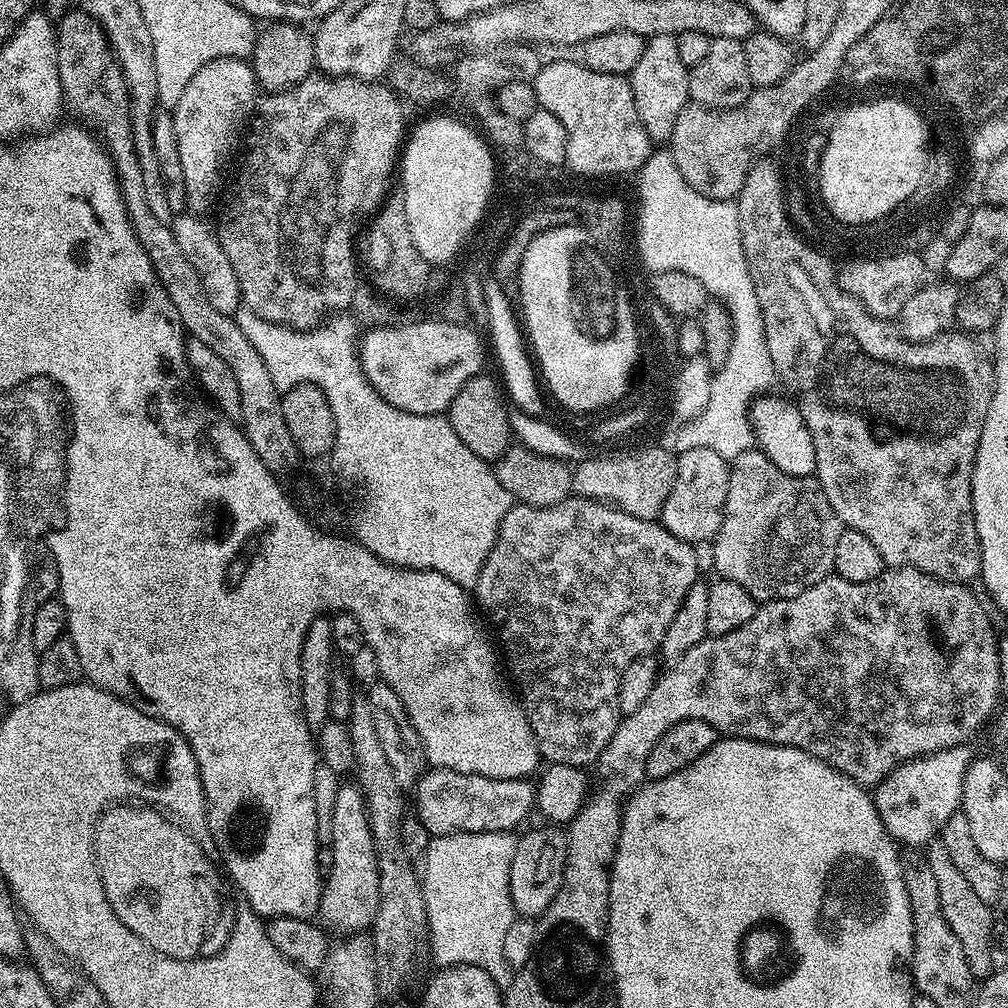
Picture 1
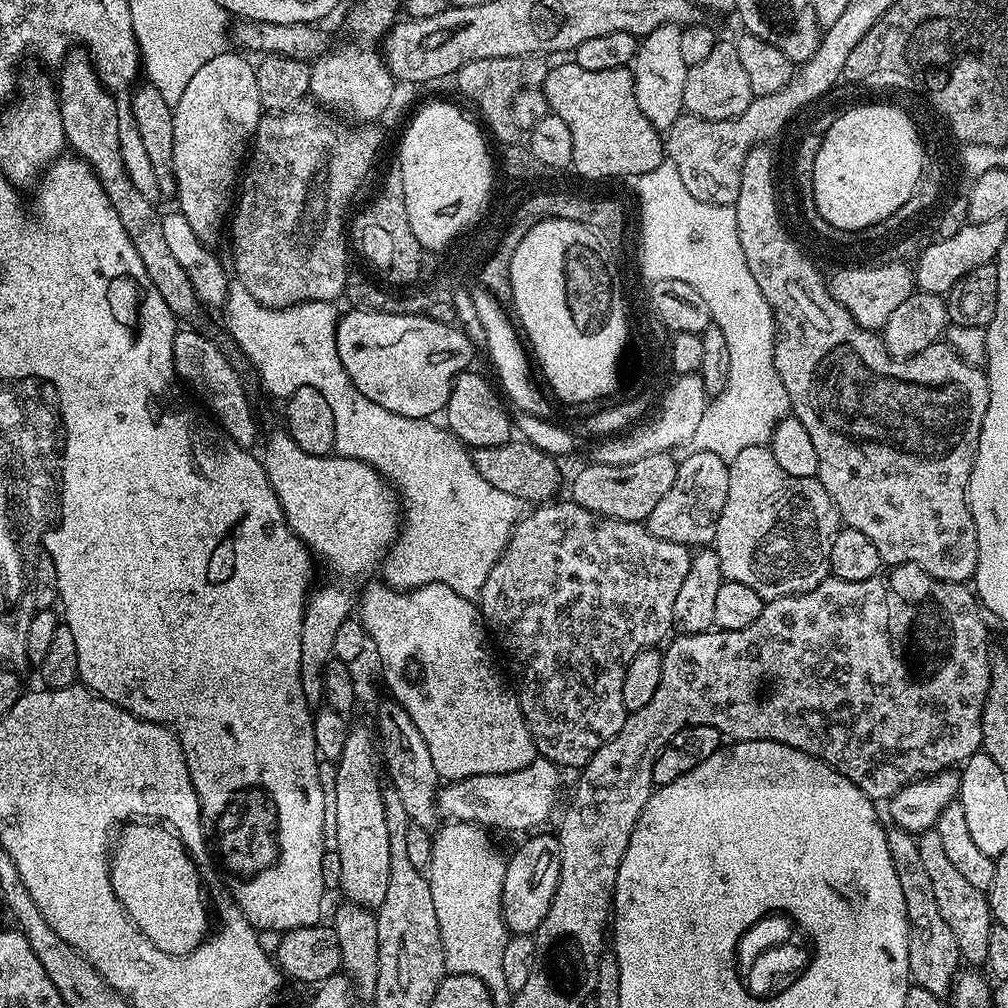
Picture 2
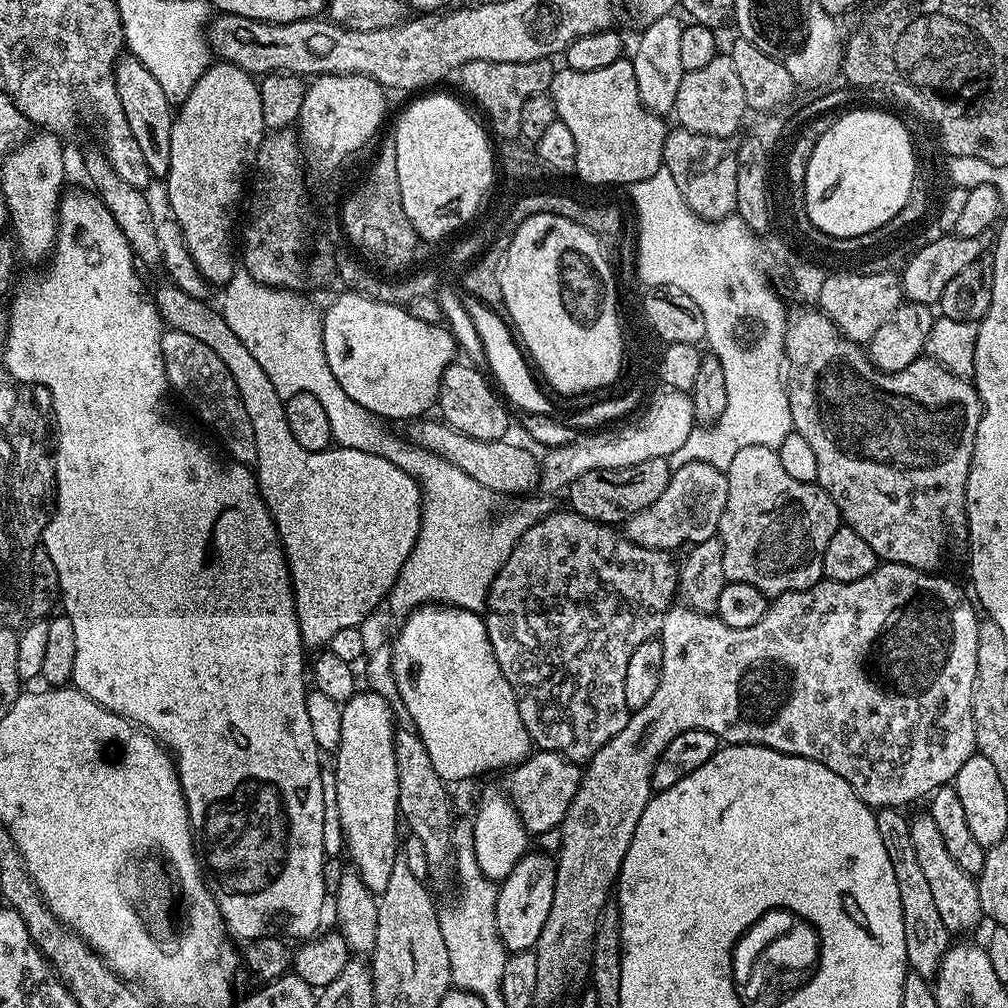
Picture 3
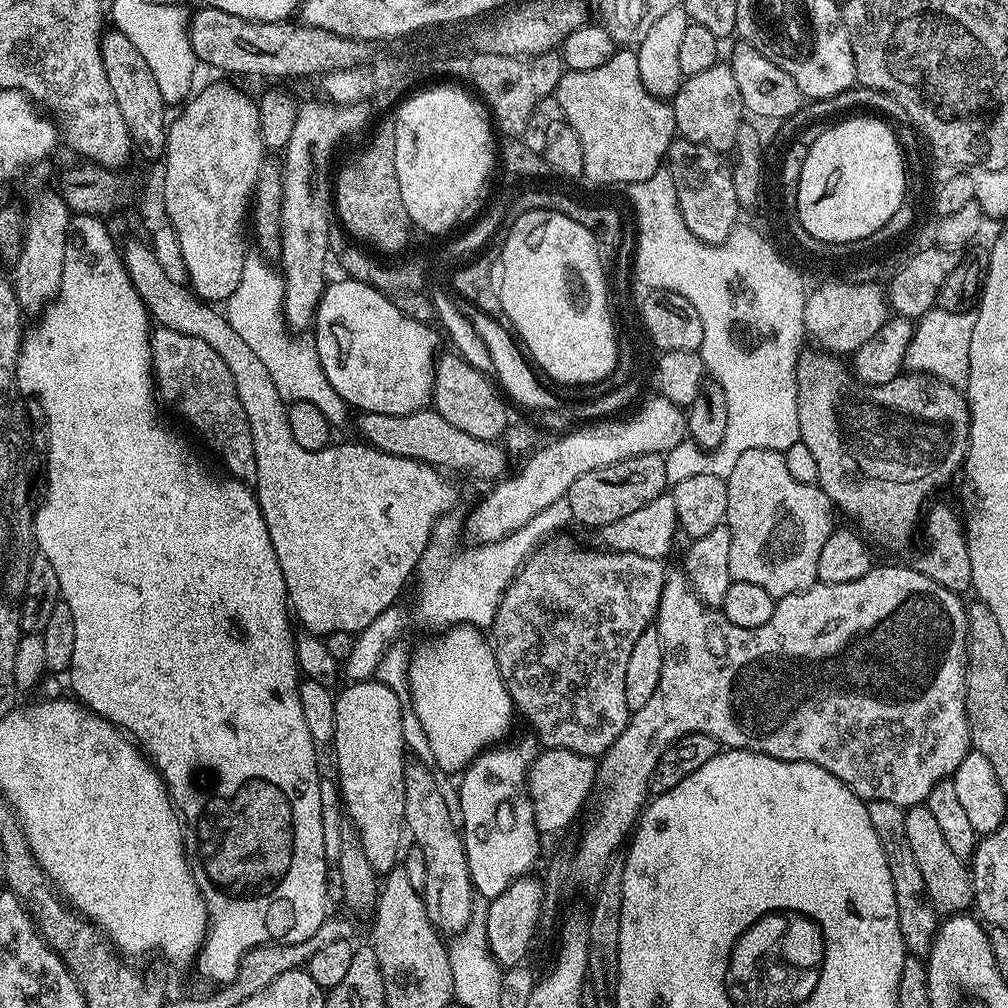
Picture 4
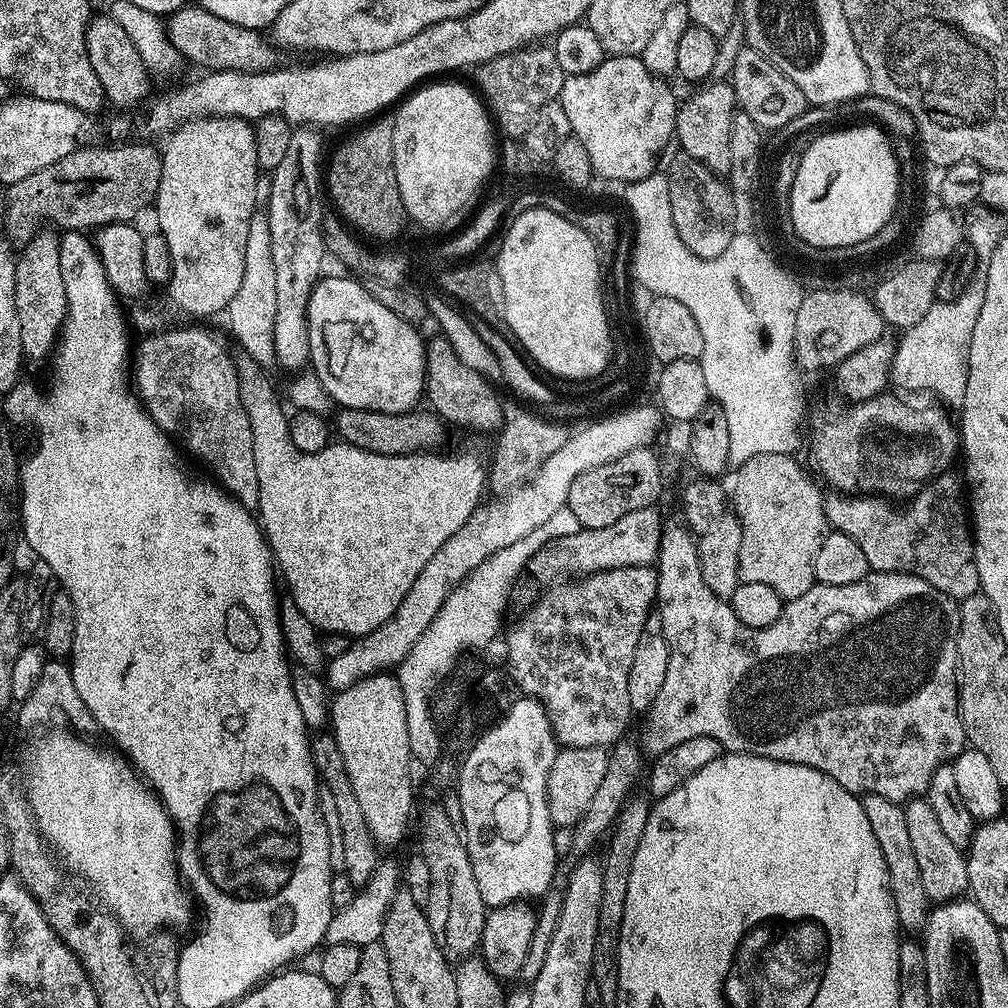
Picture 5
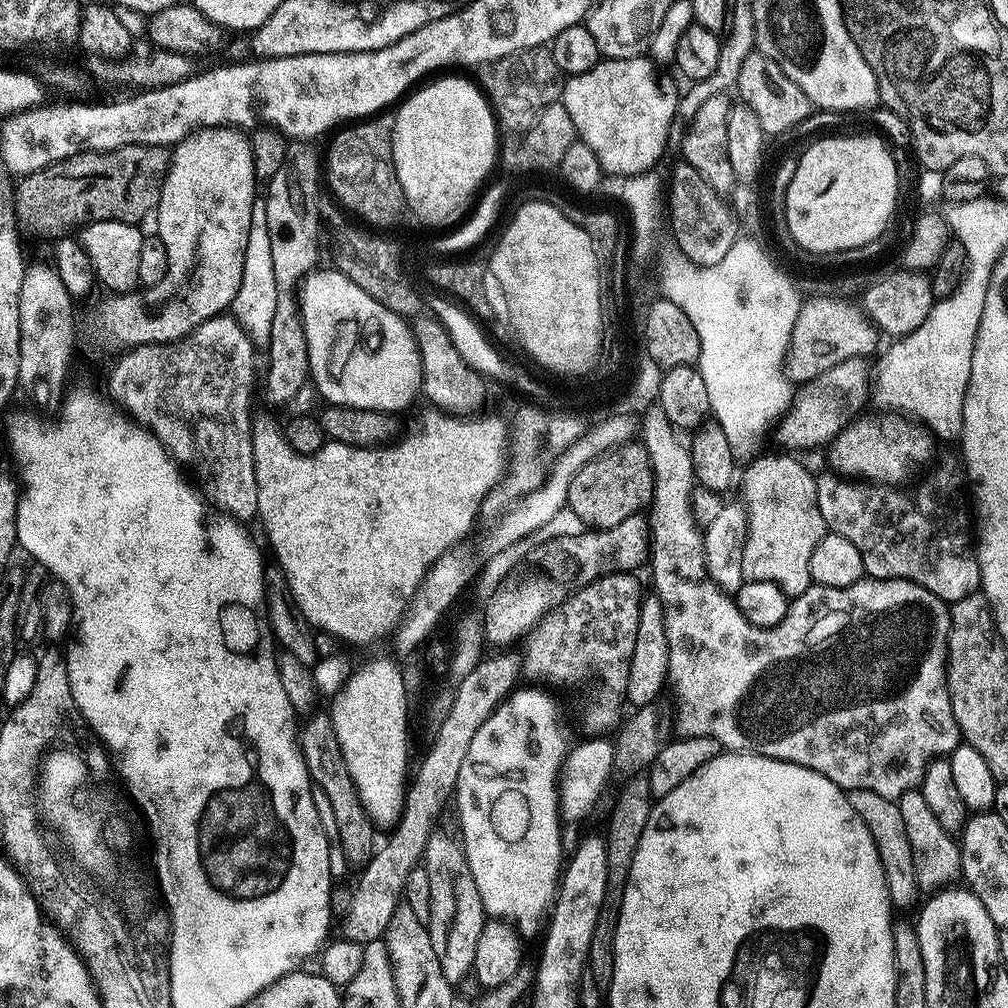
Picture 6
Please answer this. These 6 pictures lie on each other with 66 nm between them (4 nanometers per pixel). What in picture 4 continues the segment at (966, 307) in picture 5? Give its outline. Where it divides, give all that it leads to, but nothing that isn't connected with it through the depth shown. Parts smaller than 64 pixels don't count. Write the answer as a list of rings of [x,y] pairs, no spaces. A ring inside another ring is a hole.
[[[933,307],[932,311],[915,321],[907,367],[913,373],[935,376],[947,384],[967,385],[970,374],[970,334],[974,334],[975,321],[975,311],[951,312]]]

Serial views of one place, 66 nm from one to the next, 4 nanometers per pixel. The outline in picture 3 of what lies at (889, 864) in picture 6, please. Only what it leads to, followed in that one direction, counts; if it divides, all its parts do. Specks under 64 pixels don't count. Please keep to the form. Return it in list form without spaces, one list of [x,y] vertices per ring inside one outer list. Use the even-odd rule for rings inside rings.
[[[881,808],[876,812],[878,822],[878,834],[882,834],[882,842],[886,846],[886,855],[890,858],[890,866],[894,866],[894,879],[898,882],[898,898],[902,898],[902,922],[906,930],[906,958],[908,967],[919,976],[929,978],[935,977],[936,971],[940,969],[940,963],[944,961],[944,955],[948,953],[950,945],[953,943],[953,933],[949,932],[942,922],[942,917],[938,915],[938,905],[934,902],[934,897],[930,891],[924,871],[918,862],[918,853],[914,851],[914,841],[910,838],[912,825],[909,817],[904,817],[905,813],[899,808]]]

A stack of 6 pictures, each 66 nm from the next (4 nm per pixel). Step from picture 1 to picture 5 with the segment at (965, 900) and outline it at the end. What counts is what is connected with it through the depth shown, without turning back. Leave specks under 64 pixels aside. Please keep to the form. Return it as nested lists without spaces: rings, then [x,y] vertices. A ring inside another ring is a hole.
[[[913,798],[903,805],[906,814],[906,830],[910,833],[910,847],[918,861],[918,874],[922,874],[922,890],[926,890],[929,901],[948,902],[968,892],[968,861],[965,853],[942,831],[934,810],[930,810],[927,799]]]

